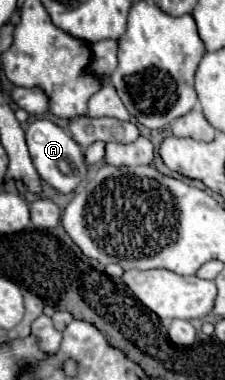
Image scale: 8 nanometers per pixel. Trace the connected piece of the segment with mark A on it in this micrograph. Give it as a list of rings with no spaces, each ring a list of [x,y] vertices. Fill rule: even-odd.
[[[34,119],[26,129],[26,145],[28,145],[30,157],[32,157],[32,163],[38,171],[38,175],[58,193],[62,193],[62,195],[72,193],[78,185],[82,185],[88,179],[88,167],[84,161],[82,147],[70,137],[70,133],[66,133],[54,121]]]

